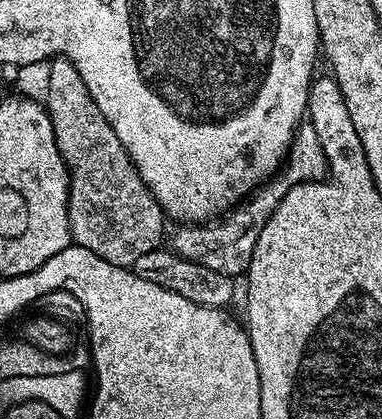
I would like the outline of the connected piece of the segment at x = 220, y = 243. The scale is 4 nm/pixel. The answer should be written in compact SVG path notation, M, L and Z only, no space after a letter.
M304 121L295 130L295 140L287 150L287 157L283 160L280 170L256 187L242 203L226 212L221 221L176 226L170 246L182 259L205 265L205 269L217 269L217 273L225 273L232 277L242 276L253 257L253 245L257 245L257 237L261 237L261 229L265 229L265 221L269 221L281 197L285 197L285 193L289 193L289 189L293 189L298 183L322 180L328 171L329 164L323 155L321 141L317 141L317 133L311 122Z

